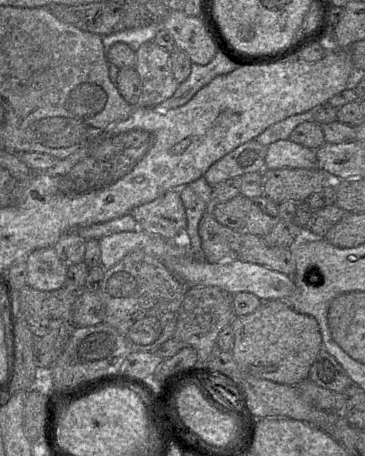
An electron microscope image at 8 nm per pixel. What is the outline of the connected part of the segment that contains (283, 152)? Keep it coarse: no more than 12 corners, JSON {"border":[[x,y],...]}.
{"border":[[291,139],[267,146],[266,169],[319,169],[316,150]]}

